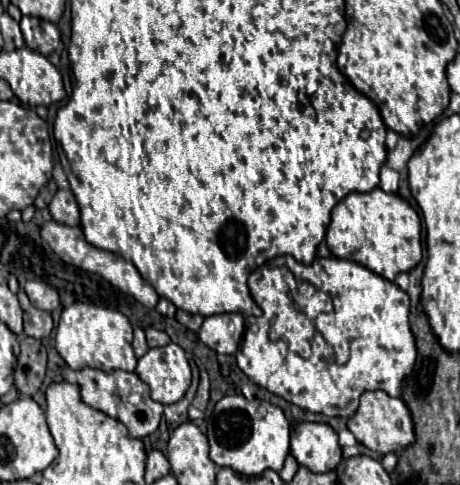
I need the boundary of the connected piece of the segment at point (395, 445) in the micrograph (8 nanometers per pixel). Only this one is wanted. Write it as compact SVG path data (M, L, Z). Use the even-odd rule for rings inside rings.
M366 391L360 397L360 407L350 417L348 429L354 433L358 443L362 443L364 447L368 447L370 451L376 451L380 455L400 453L416 441L414 421L412 421L410 409L406 407L406 403L402 399L394 399L384 391Z

